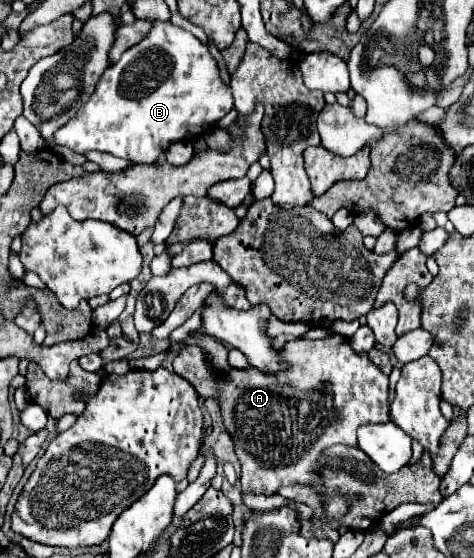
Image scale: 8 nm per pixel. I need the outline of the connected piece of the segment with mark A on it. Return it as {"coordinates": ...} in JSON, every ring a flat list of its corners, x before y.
{"coordinates":[[330,335,322,341,298,339,280,351,280,357,290,365,288,371,264,375,256,369,232,369,228,375,218,375,208,369,202,349,186,343,174,359,174,371,188,379,200,397,214,397,220,403,222,419,234,439,236,455,242,463,242,493,274,495,282,485,294,483,320,483,318,457,326,447,336,443,354,445,356,429,364,423,388,421,388,377,368,359,366,353,352,351,342,335]]}

